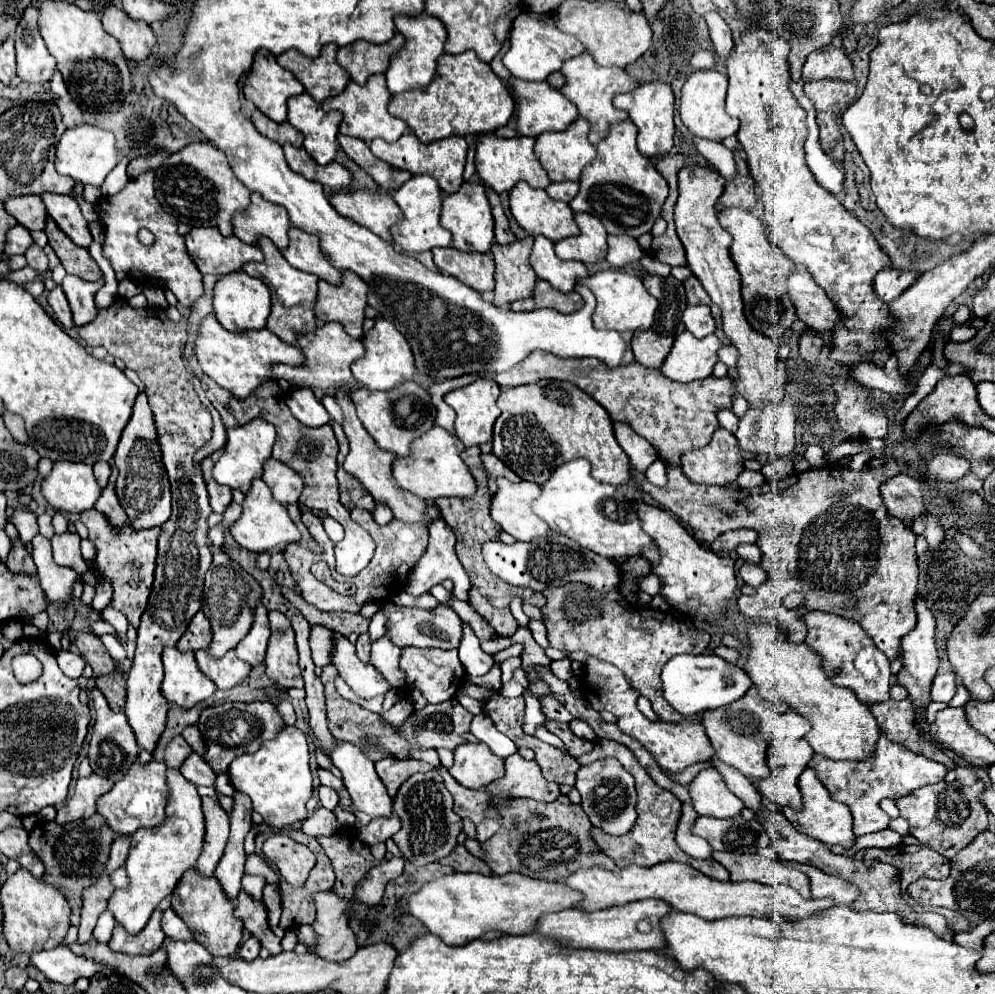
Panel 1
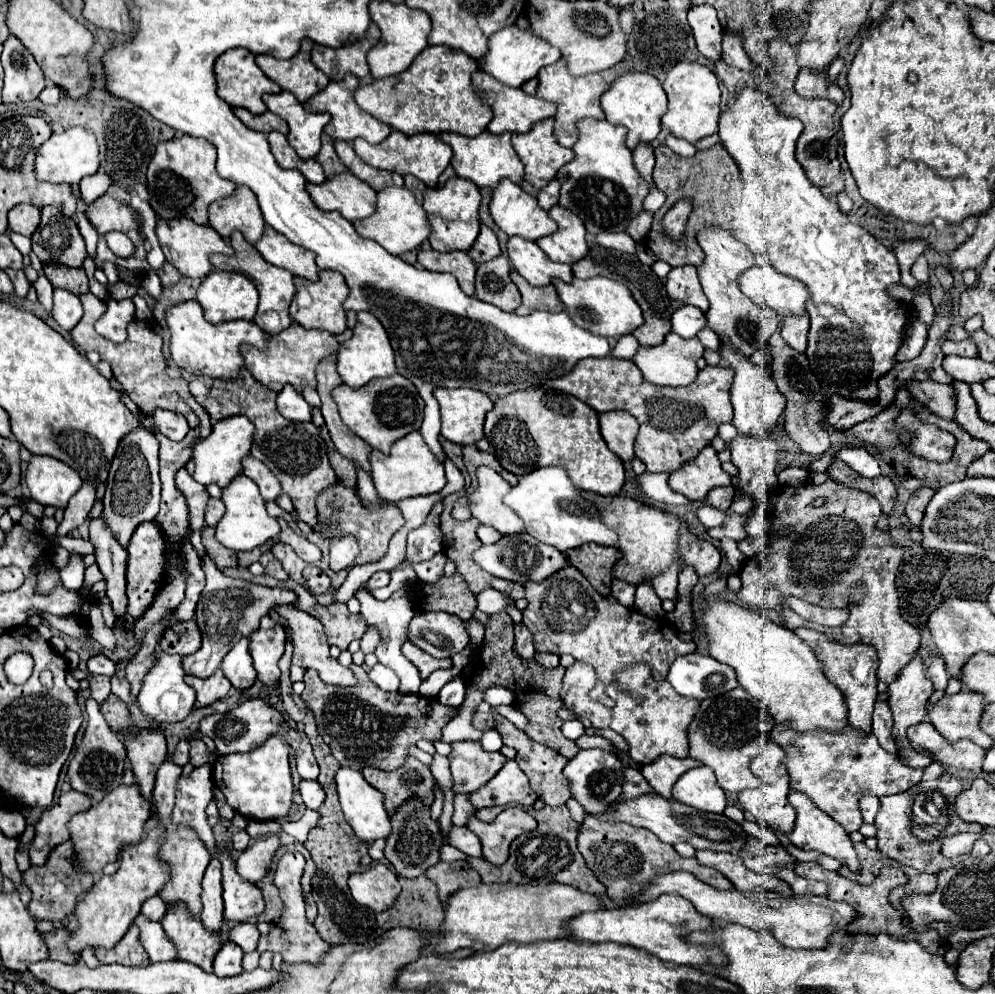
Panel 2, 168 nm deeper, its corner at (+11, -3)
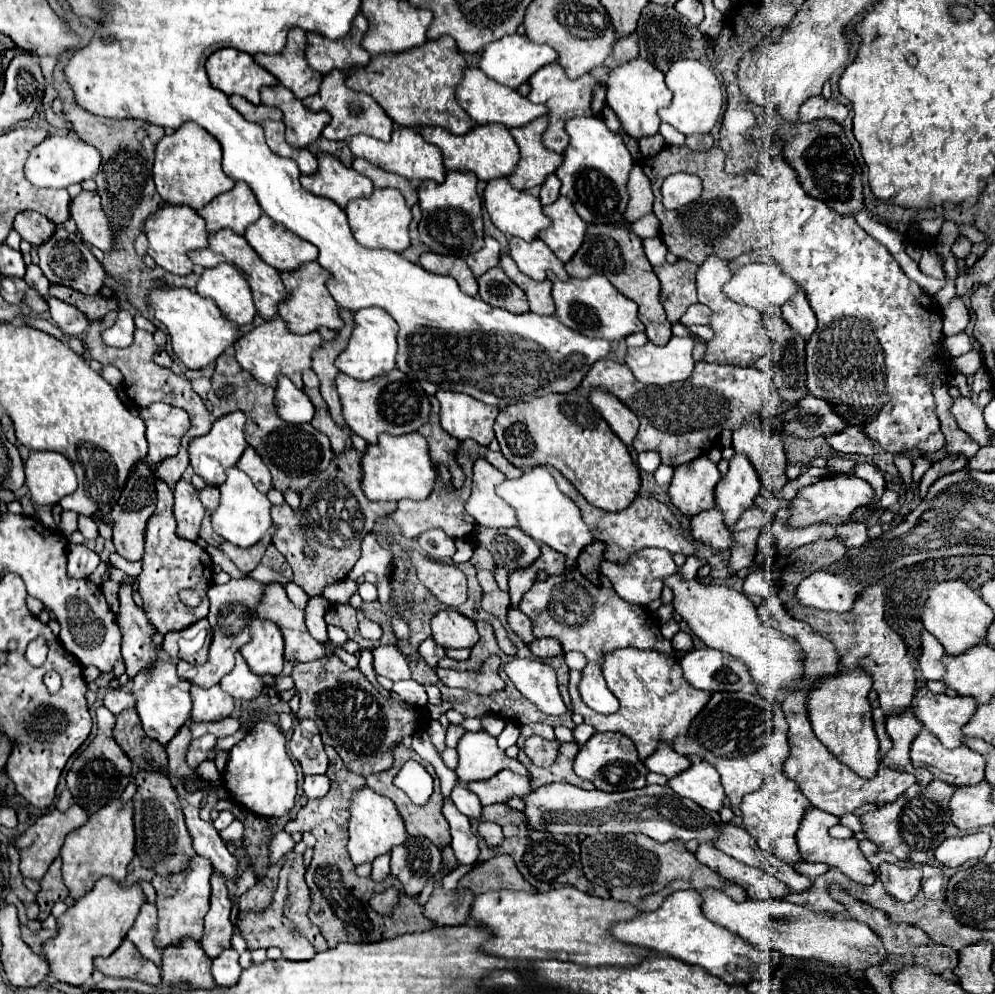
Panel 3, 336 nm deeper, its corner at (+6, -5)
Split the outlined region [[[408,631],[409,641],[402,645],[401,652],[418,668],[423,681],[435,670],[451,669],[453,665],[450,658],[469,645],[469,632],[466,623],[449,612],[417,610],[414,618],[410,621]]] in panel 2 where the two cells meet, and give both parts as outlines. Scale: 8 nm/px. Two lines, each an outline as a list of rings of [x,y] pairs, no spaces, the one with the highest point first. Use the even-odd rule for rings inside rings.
[[[417,610],[408,631],[409,642],[436,658],[451,658],[469,645],[466,623],[449,612]]]
[[[406,641],[401,647],[401,652],[404,653],[405,658],[408,658],[416,668],[418,668],[420,677],[424,681],[432,672],[438,669],[451,669],[452,660],[450,658],[436,658],[431,656],[420,647],[416,646],[412,642]]]

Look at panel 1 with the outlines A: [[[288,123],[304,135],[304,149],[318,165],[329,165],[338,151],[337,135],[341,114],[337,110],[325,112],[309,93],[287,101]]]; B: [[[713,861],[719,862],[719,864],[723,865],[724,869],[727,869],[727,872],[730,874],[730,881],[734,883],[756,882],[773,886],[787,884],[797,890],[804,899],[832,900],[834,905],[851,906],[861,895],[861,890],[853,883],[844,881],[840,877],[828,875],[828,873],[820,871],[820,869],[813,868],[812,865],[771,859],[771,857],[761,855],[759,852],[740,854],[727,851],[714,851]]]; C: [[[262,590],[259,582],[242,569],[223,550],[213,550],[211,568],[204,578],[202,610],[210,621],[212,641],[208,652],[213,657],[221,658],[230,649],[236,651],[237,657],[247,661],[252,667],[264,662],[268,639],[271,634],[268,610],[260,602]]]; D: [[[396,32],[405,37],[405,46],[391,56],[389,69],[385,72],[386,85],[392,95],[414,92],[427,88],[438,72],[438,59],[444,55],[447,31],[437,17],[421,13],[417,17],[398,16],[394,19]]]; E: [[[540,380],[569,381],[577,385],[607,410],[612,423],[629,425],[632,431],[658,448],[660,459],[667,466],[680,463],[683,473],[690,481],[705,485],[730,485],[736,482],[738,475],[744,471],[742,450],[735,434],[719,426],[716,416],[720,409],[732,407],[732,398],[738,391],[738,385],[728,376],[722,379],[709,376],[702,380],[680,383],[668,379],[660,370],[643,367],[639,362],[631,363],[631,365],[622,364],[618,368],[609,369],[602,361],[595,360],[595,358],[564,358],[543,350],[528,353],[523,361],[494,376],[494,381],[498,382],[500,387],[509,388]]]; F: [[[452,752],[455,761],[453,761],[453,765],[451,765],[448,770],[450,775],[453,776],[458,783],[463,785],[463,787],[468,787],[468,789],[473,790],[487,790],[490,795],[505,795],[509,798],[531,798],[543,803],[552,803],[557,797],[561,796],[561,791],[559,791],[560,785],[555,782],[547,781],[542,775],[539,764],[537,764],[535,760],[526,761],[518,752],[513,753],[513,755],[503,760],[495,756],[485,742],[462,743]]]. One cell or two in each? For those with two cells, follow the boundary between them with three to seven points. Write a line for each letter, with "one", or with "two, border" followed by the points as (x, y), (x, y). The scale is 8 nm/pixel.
A: one
B: two, border (782, 860), (784, 864), (799, 868), (808, 876), (812, 897)
C: two, border (259, 601), (252, 609), (251, 623), (248, 631), (234, 648)
D: one
E: two, border (719, 427), (703, 446), (687, 450), (679, 458), (679, 462)
F: two, border (504, 760), (502, 775), (496, 778), (486, 789)

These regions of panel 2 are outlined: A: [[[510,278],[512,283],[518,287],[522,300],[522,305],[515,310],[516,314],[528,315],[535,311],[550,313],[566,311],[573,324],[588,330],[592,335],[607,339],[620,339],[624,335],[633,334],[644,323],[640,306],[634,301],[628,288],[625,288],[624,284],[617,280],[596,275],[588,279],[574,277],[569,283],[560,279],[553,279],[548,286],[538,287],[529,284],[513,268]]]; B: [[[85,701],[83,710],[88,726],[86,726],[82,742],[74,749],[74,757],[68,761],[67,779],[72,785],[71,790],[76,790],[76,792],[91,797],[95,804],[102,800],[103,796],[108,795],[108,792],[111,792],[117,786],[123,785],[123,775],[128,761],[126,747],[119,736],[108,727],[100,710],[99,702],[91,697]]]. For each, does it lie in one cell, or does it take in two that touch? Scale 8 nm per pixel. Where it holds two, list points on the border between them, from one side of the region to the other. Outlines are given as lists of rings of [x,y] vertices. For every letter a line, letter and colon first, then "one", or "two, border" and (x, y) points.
A: two, border (552, 283), (557, 297), (565, 310)
B: one

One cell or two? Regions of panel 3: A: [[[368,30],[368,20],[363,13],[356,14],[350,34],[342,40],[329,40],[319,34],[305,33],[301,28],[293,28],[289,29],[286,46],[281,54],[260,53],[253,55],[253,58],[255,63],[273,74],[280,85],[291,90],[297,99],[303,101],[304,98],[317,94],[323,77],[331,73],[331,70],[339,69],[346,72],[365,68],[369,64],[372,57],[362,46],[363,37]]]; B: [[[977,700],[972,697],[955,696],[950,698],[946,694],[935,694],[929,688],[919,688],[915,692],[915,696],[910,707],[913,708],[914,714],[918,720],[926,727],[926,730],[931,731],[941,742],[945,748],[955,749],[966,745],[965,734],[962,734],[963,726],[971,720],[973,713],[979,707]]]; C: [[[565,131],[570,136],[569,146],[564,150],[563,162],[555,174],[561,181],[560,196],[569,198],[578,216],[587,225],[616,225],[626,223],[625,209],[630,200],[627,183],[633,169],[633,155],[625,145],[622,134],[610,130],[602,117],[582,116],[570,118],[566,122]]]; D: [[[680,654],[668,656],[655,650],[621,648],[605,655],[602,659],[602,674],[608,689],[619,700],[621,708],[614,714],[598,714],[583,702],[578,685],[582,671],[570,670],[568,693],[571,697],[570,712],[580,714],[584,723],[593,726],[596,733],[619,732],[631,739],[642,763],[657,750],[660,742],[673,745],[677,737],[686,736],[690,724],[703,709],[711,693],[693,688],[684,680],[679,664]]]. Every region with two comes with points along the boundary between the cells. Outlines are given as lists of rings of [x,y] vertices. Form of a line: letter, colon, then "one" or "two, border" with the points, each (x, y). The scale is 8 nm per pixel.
A: two, border (307, 33), (304, 52), (306, 61), (324, 76)
B: one
C: one
D: one

